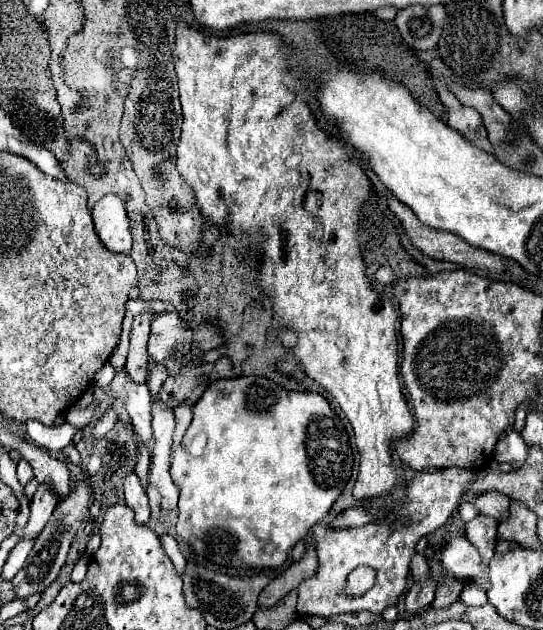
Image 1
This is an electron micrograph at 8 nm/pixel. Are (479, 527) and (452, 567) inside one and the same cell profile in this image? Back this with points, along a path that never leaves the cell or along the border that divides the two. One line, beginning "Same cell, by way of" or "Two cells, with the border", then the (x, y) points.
Two cells, with the border (463, 533), (467, 536), (467, 539), (469, 539), (469, 541), (471, 541), (471, 543), (475, 547), (477, 547), (479, 553), (482, 555)

